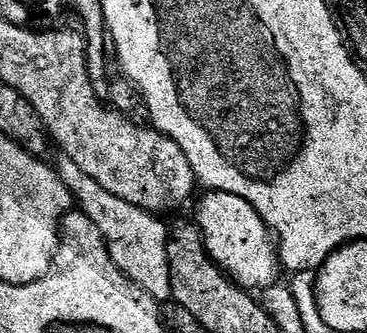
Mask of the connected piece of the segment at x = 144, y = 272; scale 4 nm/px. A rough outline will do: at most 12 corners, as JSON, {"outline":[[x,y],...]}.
{"outline":[[94,180],[77,190],[120,270],[173,294],[169,234]]}

